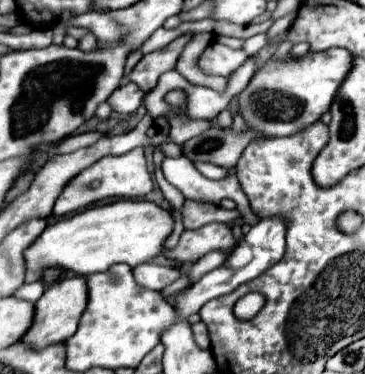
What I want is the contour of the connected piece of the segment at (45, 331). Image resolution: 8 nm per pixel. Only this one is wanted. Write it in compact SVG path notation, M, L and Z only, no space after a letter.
M84 276L56 280L36 302L34 322L22 340L36 348L42 348L54 342L66 342L78 330L78 322L86 310L86 304L88 304L88 282Z

